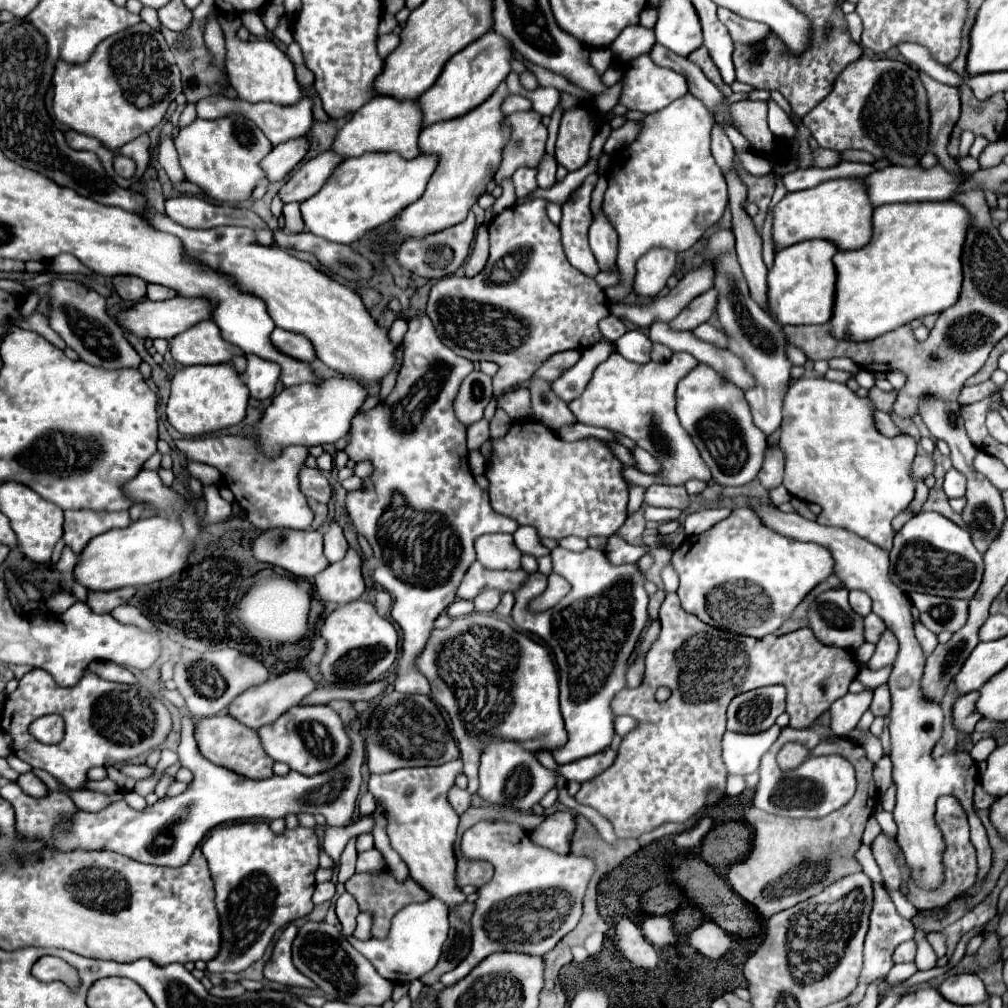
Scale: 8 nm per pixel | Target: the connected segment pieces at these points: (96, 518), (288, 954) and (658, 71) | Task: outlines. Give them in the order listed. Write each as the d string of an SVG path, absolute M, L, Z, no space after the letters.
M65 510L65 522L63 522L63 540L67 546L73 548L75 554L79 554L89 538L95 538L97 534L103 534L113 528L125 528L129 526L129 514L119 512L105 512L105 510Z
M289 924L279 940L275 942L275 950L271 960L265 966L265 978L279 982L283 986L299 986L299 988L317 988L313 980L303 976L292 961L292 944L293 938L297 934L297 926Z
M643 54L635 60L629 60L625 64L621 82L623 82L623 90L621 90L621 96L619 96L619 104L627 106L629 110L639 110L639 112L645 112L645 114L659 112L665 106L669 106L673 100L687 94L685 76L681 76L681 74L669 70L669 68L653 64L653 60L649 60L647 54Z

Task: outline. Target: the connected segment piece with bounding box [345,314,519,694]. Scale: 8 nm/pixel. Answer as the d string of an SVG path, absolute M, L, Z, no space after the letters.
M427 314L411 316L407 324L409 328L401 342L403 366L399 370L395 390L385 402L377 404L373 410L367 410L367 414L357 414L351 422L351 442L347 444L345 452L355 462L371 460L375 472L365 480L365 486L361 490L347 494L347 512L353 520L353 526L359 534L365 534L373 548L373 556L379 560L373 572L373 580L379 582L387 592L391 592L395 602L391 616L403 630L401 656L405 658L399 658L397 662L397 678L393 688L405 694L429 694L429 682L425 680L425 676L421 676L415 662L407 656L419 656L425 650L427 640L433 632L435 618L449 604L453 604L467 568L475 562L473 542L481 534L513 534L519 524L491 510L487 492L483 492L475 484L467 464L467 426L457 420L453 402L459 392L461 380L473 370L473 362L457 356L437 338L433 322Z

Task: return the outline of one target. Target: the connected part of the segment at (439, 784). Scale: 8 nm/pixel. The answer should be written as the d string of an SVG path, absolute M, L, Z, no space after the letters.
M461 760L447 762L443 766L401 768L389 774L371 774L369 792L377 802L385 802L387 836L391 848L409 866L409 874L431 896L441 898L447 906L465 902L465 894L455 888L455 856L453 840L459 824L457 812L447 800L447 792L453 786L455 776L463 770Z

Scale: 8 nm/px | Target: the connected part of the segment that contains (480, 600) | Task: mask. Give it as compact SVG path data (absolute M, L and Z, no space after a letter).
M493 590L481 592L481 596L477 596L473 600L475 610L477 612L493 612L493 608L499 604L499 598L501 598L501 592L493 592Z

